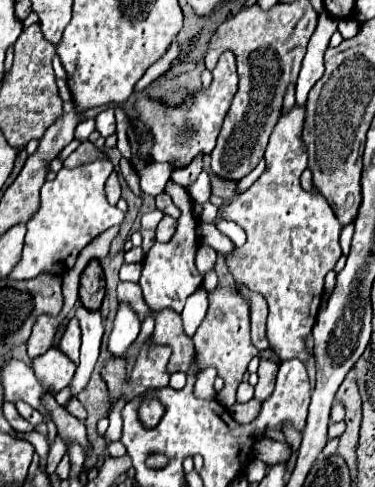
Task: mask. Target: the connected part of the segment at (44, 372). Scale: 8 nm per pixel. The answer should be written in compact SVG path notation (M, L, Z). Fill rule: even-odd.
M49 348L45 354L33 360L33 370L45 386L61 392L65 386L69 386L75 374L75 364L57 348Z

